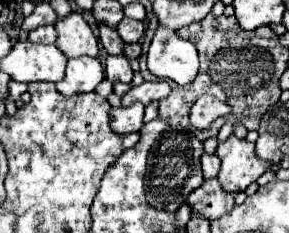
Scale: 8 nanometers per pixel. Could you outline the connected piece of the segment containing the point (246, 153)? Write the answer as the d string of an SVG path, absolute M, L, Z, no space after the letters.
M235 134L221 142L215 154L221 158L221 170L217 178L227 192L245 190L271 168L271 162L265 162L255 154L255 144L241 140Z

